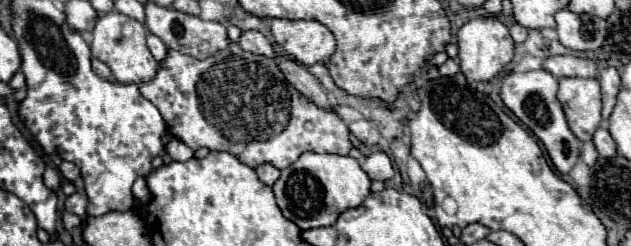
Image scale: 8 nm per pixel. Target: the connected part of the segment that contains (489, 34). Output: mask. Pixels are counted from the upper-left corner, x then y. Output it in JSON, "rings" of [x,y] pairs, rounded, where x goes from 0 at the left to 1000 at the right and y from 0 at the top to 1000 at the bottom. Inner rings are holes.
{"rings":[[[762,65],[743,81],[727,114],[724,187],[727,187],[731,293],[740,309],[743,333],[759,333],[759,325],[778,325],[800,276],[800,260],[810,252],[816,171],[807,146],[807,114],[794,81],[781,65]]]}

